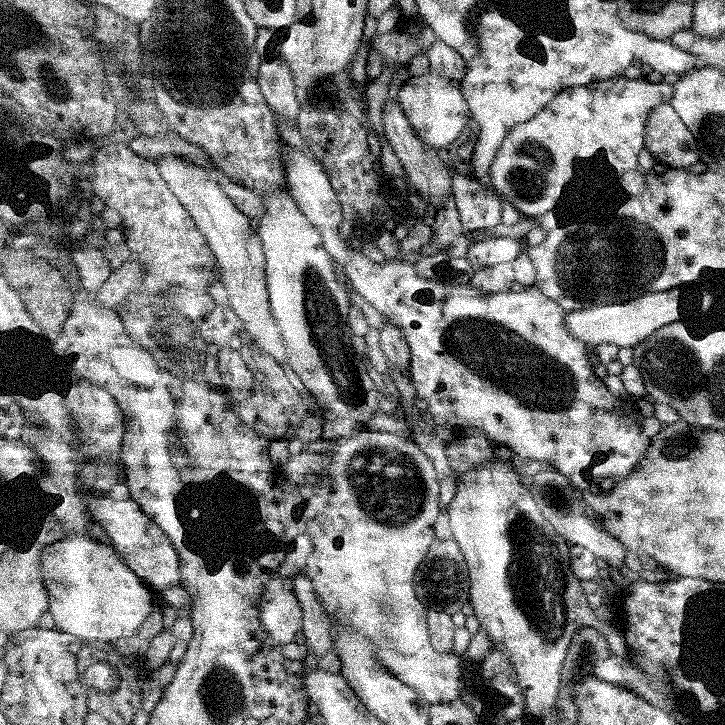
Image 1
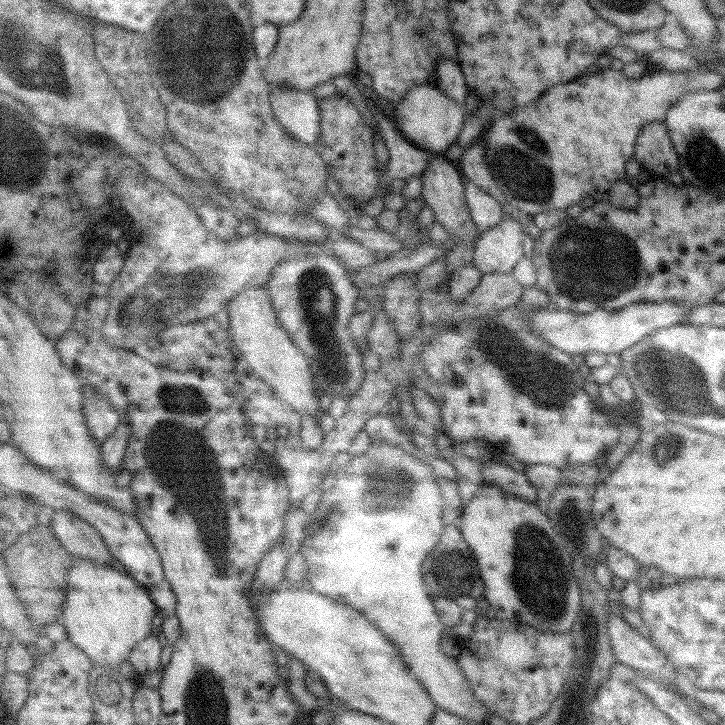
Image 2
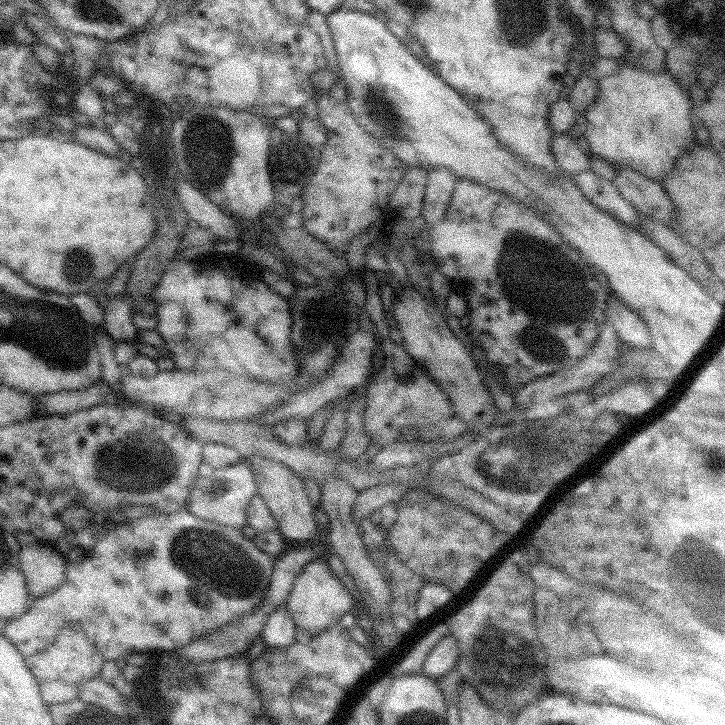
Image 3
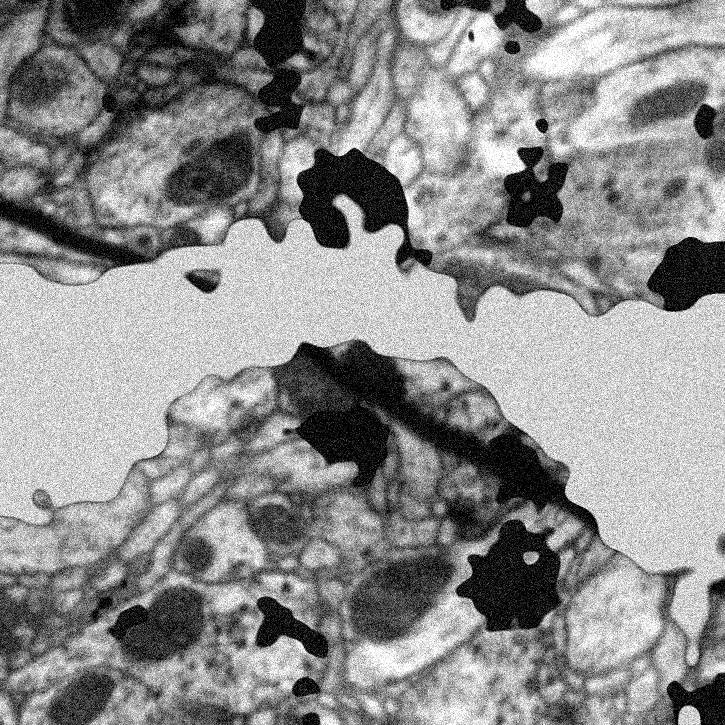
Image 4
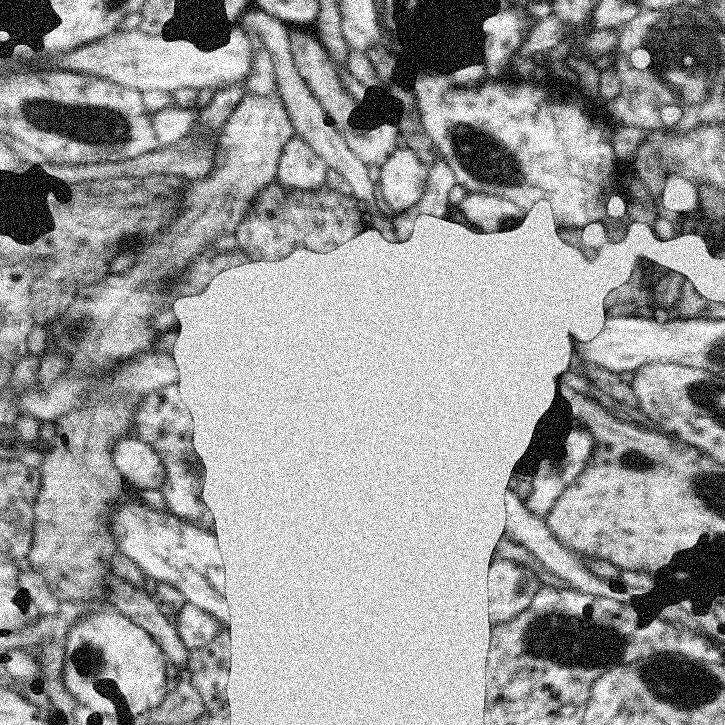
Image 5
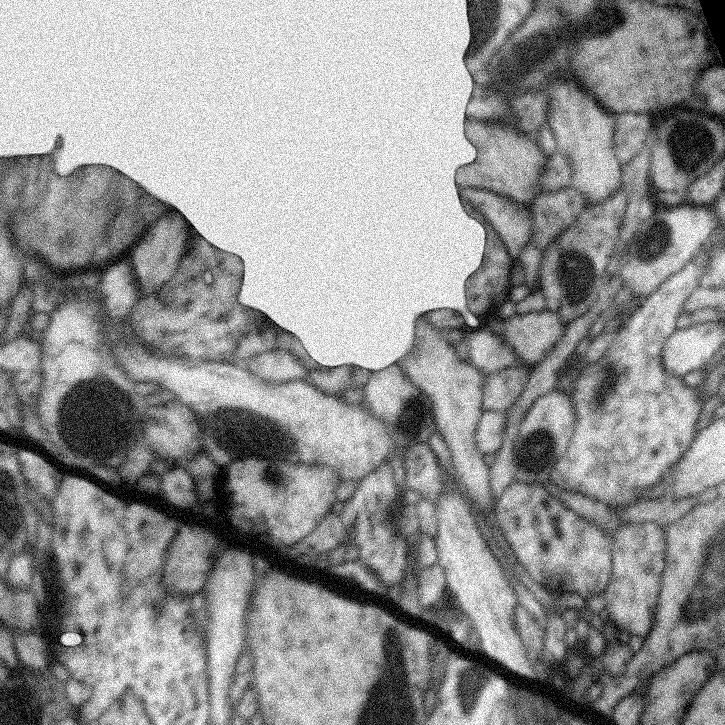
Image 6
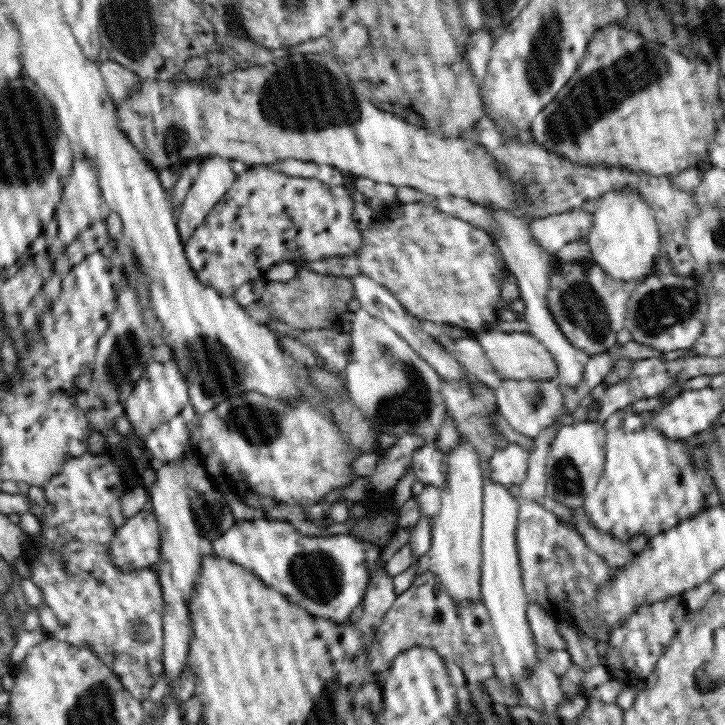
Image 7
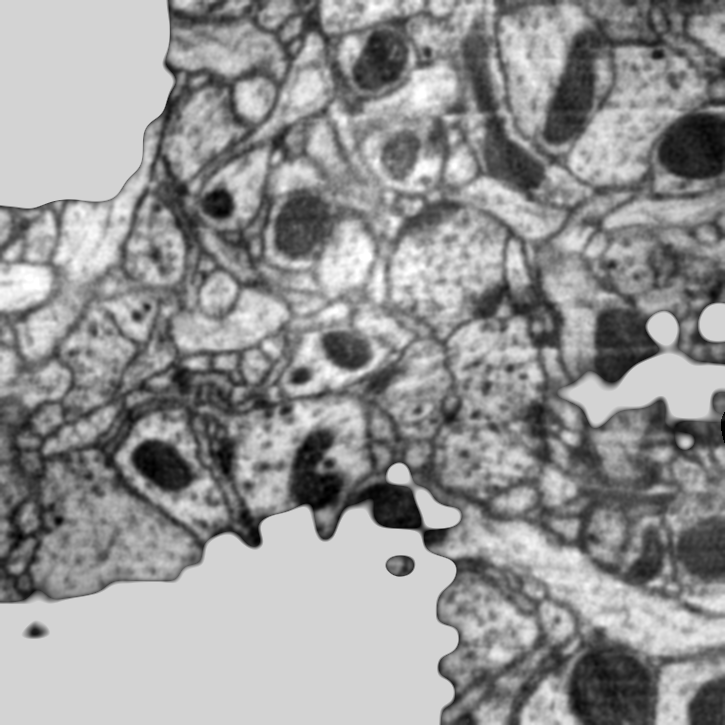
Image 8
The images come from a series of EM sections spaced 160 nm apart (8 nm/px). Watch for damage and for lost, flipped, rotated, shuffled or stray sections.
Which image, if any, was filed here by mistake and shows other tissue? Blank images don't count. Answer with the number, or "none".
none

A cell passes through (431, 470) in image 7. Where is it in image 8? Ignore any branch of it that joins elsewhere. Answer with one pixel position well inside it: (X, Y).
(253, 367)

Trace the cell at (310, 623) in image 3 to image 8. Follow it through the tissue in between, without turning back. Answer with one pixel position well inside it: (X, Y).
(343, 264)

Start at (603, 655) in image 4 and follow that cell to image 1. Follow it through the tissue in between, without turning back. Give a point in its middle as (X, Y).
(94, 595)

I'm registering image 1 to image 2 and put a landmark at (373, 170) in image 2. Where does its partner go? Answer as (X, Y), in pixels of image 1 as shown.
(367, 177)

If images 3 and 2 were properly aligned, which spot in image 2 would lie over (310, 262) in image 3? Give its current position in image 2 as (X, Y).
(426, 468)

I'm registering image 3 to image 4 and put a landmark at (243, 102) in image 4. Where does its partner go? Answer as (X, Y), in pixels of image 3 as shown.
(253, 643)

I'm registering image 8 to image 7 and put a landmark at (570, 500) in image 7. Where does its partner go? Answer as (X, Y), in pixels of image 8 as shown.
(195, 212)

